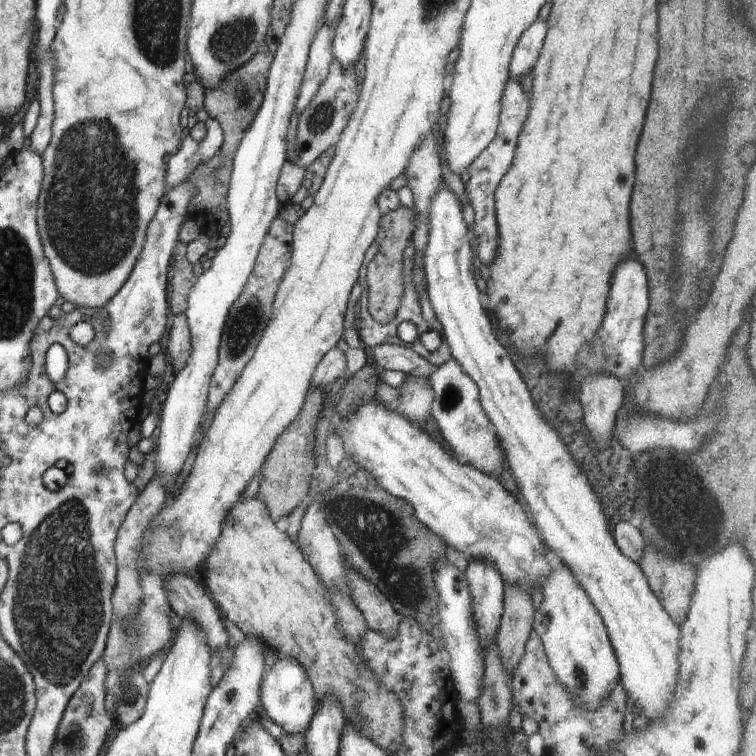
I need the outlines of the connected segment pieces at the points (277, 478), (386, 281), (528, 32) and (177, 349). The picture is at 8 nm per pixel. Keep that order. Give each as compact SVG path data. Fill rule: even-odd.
M310 387L306 400L298 416L278 436L275 445L268 453L263 464L261 481L257 497L264 503L271 519L276 523L284 516L289 516L308 495L308 486L314 476L314 434L315 426L322 412L325 390Z
M398 205L396 210L380 217L376 244L378 252L369 262L367 268L367 287L369 313L376 322L386 324L395 318L396 311L400 306L403 287L403 252L411 241L415 229L414 212L405 205Z
M537 19L530 28L527 28L516 43L509 64L509 78L519 81L526 74L530 74L538 60L544 39L547 22Z
M184 313L175 315L168 338L166 352L170 356L173 374L176 374L184 368L191 353L190 331Z

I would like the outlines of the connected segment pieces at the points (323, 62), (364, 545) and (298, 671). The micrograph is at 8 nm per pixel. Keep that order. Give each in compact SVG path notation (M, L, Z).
M322 24L310 45L307 65L293 110L299 116L310 104L312 97L328 74L330 63L334 59L331 53L333 36L334 32Z
M362 468L321 492L321 503L326 522L328 526L331 526L336 540L341 544L347 564L379 588L402 618L416 619L420 628L430 633L432 627L440 622L439 594L434 584L436 564L432 564L434 560L442 556L446 560L444 542L440 540L440 537L432 531L428 532L426 525L415 517L409 502L391 495L377 483L376 479L373 479L372 475L369 475L368 471Z
M284 657L278 659L266 673L264 680L260 683L259 709L264 712L266 718L271 718L279 724L285 735L304 735L315 714L318 700L315 698L313 686L301 664L293 658Z

